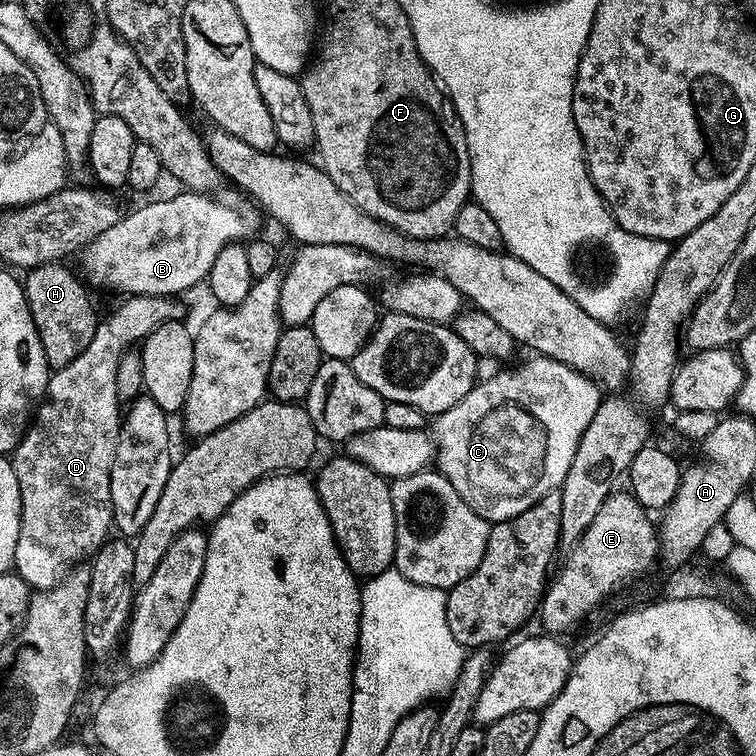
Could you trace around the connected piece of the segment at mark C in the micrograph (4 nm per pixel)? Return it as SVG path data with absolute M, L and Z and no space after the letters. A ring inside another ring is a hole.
M549 356L531 357L517 368L505 367L494 378L486 378L472 389L450 410L435 417L435 463L438 471L462 494L464 501L482 519L497 524L530 510L543 496L559 490L566 478L566 470L574 462L578 442L590 426L590 418L598 410L602 389L589 376L566 366Z

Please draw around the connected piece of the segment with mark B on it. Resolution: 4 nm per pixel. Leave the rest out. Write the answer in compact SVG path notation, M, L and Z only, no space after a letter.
M180 190L173 200L152 200L132 213L121 215L110 230L103 231L96 238L85 244L83 275L93 280L100 288L109 288L112 292L124 292L128 296L170 296L179 297L179 292L192 288L196 283L207 281L210 266L214 266L214 258L222 251L222 246L247 241L257 235L256 227L260 220L244 208L239 212L232 204L223 204L212 194Z

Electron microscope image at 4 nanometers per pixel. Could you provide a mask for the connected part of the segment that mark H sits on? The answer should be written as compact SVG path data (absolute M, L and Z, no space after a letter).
M57 262L27 269L25 276L28 277L23 277L22 280L24 297L30 306L46 362L52 370L70 366L70 362L74 362L74 358L78 358L78 354L82 354L82 350L90 346L90 338L94 338L98 323L96 310L84 293L85 281L79 275L76 277L66 265L67 263Z

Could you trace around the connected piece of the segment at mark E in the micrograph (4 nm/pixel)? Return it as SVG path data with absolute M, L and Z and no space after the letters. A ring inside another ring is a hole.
M613 491L602 502L602 510L586 526L586 534L567 553L564 569L555 573L545 589L538 609L538 620L540 616L545 633L564 634L560 632L578 627L615 588L638 579L651 570L652 563L657 563L660 550L657 525L631 491L623 491Z

